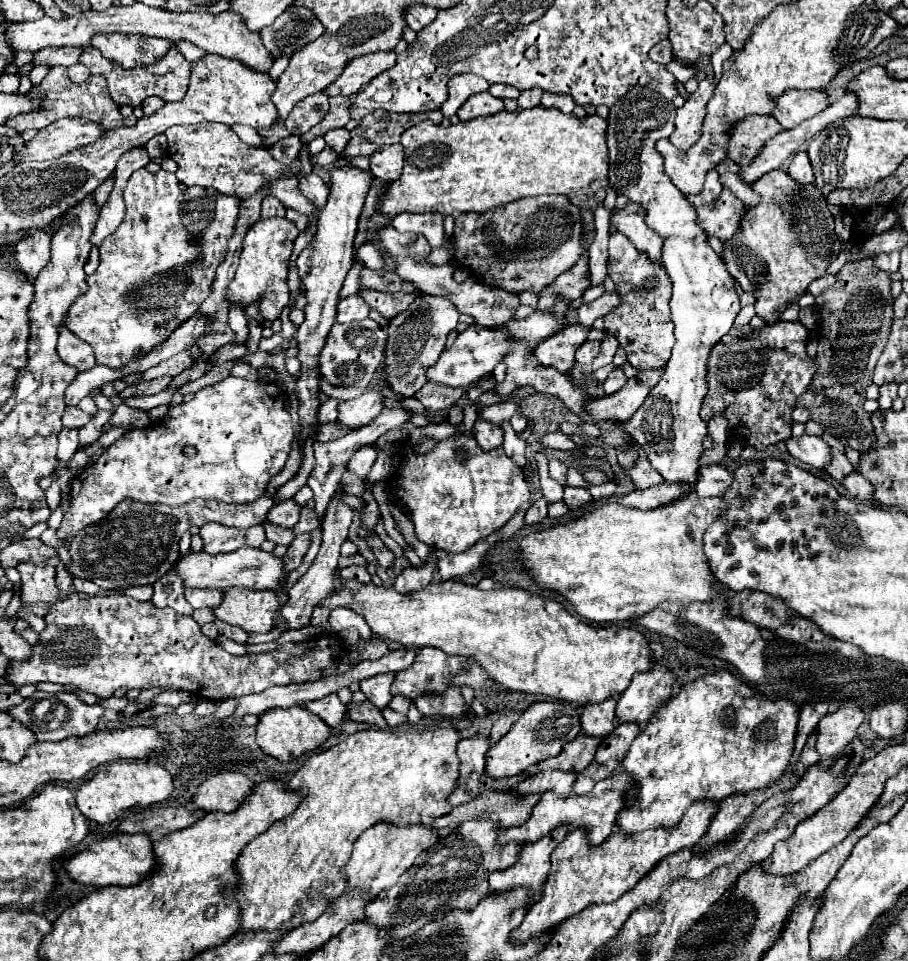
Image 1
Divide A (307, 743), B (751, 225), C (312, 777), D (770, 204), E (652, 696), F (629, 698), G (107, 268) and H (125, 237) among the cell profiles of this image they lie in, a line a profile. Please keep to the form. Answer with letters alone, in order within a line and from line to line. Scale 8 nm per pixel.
A
B D
C
E F
G H

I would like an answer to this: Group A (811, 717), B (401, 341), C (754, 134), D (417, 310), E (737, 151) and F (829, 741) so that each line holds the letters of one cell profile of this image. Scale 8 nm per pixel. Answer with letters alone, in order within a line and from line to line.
A
B D
C E
F

